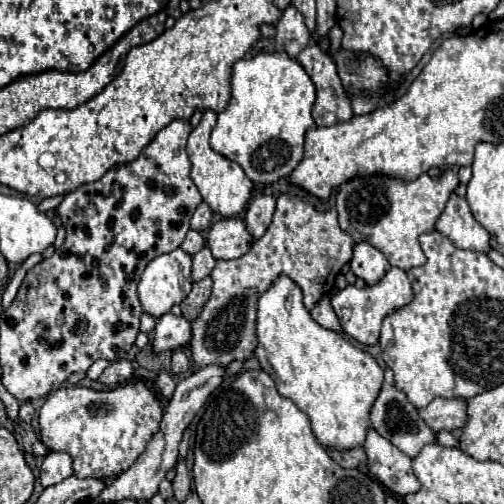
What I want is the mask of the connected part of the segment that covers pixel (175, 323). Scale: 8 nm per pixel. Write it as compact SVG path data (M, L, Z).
M164 314L158 318L158 324L154 328L154 340L152 340L152 354L160 354L164 350L174 350L190 342L190 322L182 316Z

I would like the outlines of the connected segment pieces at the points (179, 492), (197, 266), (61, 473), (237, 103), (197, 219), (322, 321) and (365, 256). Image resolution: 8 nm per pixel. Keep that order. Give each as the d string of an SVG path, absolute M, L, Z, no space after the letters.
M178 458L176 462L176 476L172 481L174 496L177 500L184 500L190 492L190 476L186 470L186 462L182 458Z
M206 246L198 254L194 254L194 258L192 258L192 272L202 272L202 278L206 278L212 272L214 264L216 264L216 260L214 260L210 248Z
M50 452L40 468L40 482L42 486L52 486L62 482L64 478L72 476L72 458L70 454Z
M260 50L256 56L246 56L234 64L232 98L228 108L222 114L218 114L218 122L210 134L210 146L214 152L226 156L232 162L238 162L254 184L272 184L288 176L294 170L294 166L302 160L304 134L306 130L316 126L312 118L314 102L316 86L296 58L290 58L286 52Z
M202 202L196 212L192 214L192 220L190 220L190 228L192 230L198 230L198 232L204 232L210 228L210 220L212 220L212 212L208 208L206 202Z
M324 296L324 298L310 310L310 314L312 314L312 318L314 318L320 326L342 334L342 326L340 326L338 316L334 314L334 310L332 310L332 306L330 306L330 298L328 298L328 296Z
M360 242L354 248L354 256L350 260L350 270L358 278L362 278L368 286L374 286L390 270L390 262L378 248L370 246L368 242Z

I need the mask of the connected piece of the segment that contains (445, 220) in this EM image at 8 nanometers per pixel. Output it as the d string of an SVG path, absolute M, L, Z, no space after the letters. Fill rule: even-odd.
M456 192L450 194L444 212L436 220L436 230L458 248L476 252L488 252L490 248L488 232L470 214L466 198L458 196Z

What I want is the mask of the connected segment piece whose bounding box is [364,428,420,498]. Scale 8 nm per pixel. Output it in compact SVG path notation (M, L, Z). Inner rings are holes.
M374 428L368 430L364 450L370 472L396 496L406 496L420 490L420 482L412 472L410 456L402 454L390 440L382 438Z

